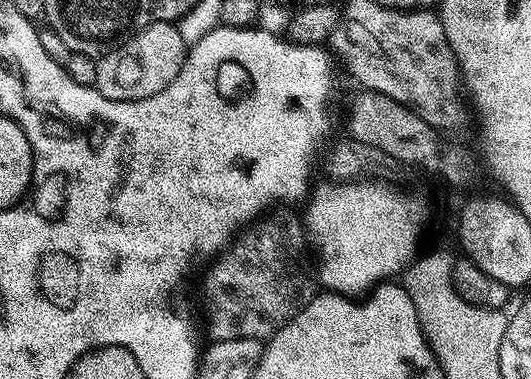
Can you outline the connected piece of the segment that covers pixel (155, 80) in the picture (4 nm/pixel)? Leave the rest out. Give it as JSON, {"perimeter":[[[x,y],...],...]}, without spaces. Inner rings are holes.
{"perimeter":[[[167,20],[146,23],[127,40],[122,40],[97,60],[97,92],[112,100],[142,100],[167,90],[183,66],[187,45],[180,27]]]}

